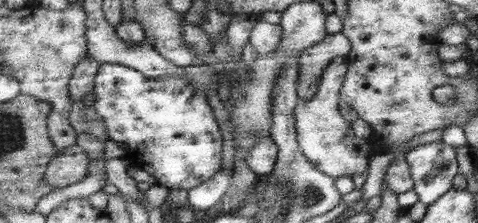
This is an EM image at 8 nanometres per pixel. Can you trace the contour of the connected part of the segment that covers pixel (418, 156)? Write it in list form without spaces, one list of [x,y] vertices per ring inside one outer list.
[[[441,142],[417,145],[406,155],[420,201],[432,205],[452,186],[459,172],[454,146]]]

